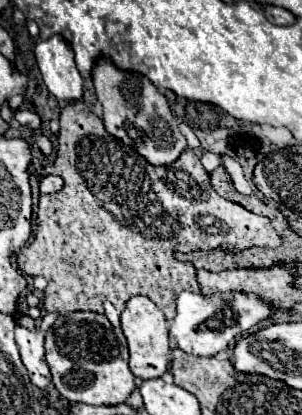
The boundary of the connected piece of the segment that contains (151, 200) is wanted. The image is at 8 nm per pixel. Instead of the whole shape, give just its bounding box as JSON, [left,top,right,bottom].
[18,102,282,318]

